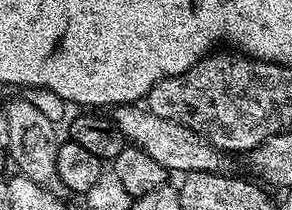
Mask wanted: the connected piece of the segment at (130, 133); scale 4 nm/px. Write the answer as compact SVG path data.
M140 104L118 106L111 111L112 123L122 132L125 143L142 148L149 153L162 168L169 172L220 172L225 169L225 155L214 144L210 144L198 132L186 128L186 124L178 124L174 120L162 120L162 116L154 116Z

